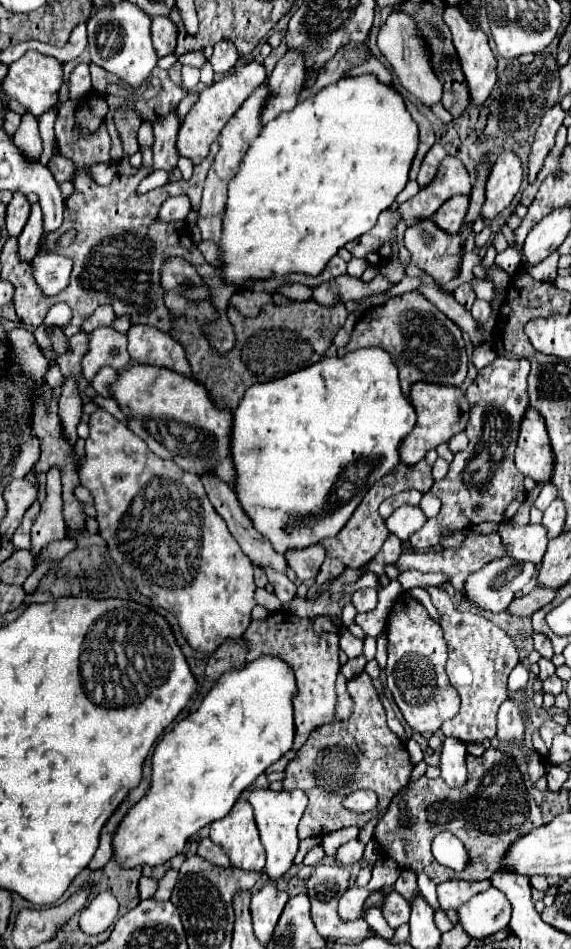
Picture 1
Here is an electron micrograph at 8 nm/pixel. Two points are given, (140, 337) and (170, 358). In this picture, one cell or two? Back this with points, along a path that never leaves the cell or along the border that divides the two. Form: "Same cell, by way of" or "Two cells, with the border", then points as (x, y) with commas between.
Same cell, by way of (156, 343)

